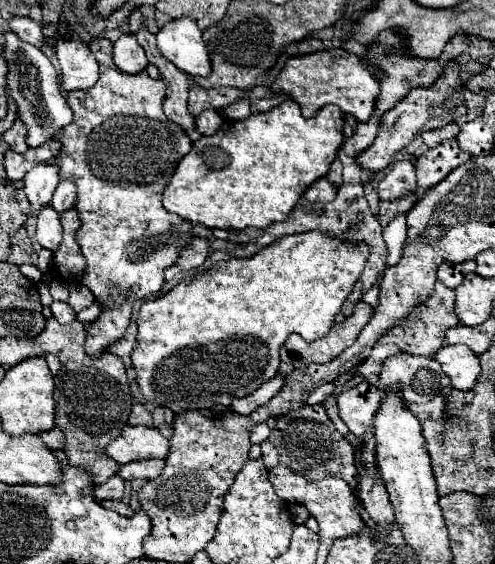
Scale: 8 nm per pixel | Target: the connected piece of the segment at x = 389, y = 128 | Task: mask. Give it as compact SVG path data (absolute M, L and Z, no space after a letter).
M456 60L448 62L440 78L430 88L414 88L410 90L392 110L388 110L378 126L378 136L372 142L368 150L364 150L356 160L360 166L378 172L392 164L394 154L398 154L404 146L408 146L418 134L424 130L442 128L446 124L458 122L458 118L466 116L468 108L464 108L464 96L462 96L462 80L460 80L460 64Z

